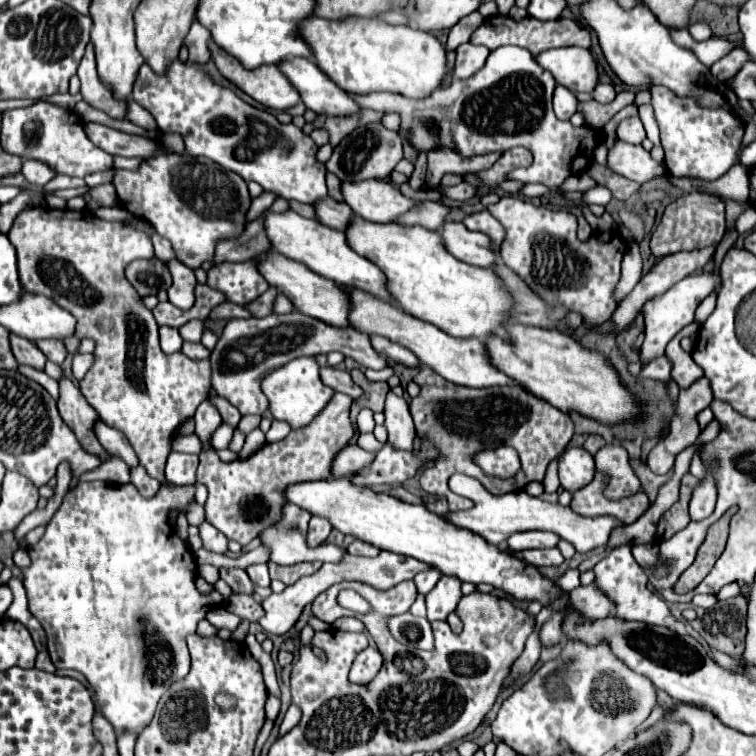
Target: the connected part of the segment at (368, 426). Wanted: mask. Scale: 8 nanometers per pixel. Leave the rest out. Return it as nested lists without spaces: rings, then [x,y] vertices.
[[[362,408],[358,414],[358,428],[360,432],[372,432],[374,430],[374,418],[370,408]]]

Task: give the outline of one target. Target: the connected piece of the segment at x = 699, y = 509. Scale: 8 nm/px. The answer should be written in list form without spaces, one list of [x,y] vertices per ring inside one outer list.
[[[706,470],[706,480],[700,482],[690,500],[690,518],[694,522],[708,518],[714,512],[714,504],[716,504],[716,484],[712,474]]]

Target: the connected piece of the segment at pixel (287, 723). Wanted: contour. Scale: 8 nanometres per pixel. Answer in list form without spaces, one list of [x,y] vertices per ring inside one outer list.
[[[292,704],[292,706],[288,708],[288,712],[286,712],[286,716],[284,716],[282,724],[280,724],[280,736],[282,736],[282,734],[286,734],[286,732],[290,732],[290,730],[292,730],[292,728],[298,724],[300,716],[302,716],[300,708],[298,708],[296,704]]]

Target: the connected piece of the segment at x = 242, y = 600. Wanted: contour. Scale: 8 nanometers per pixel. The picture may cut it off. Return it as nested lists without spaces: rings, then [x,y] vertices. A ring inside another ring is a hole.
[[[232,594],[224,606],[238,614],[240,618],[248,620],[248,622],[258,622],[264,616],[264,608],[260,606],[260,602],[256,602],[252,596],[242,596],[242,594]]]

